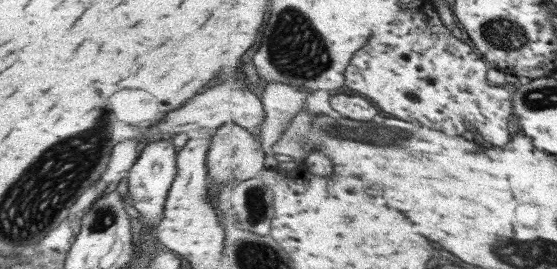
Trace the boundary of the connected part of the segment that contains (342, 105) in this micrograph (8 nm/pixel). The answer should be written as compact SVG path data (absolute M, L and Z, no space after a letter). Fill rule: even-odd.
M359 93L335 94L329 98L330 107L350 120L373 121L379 118L379 109Z

